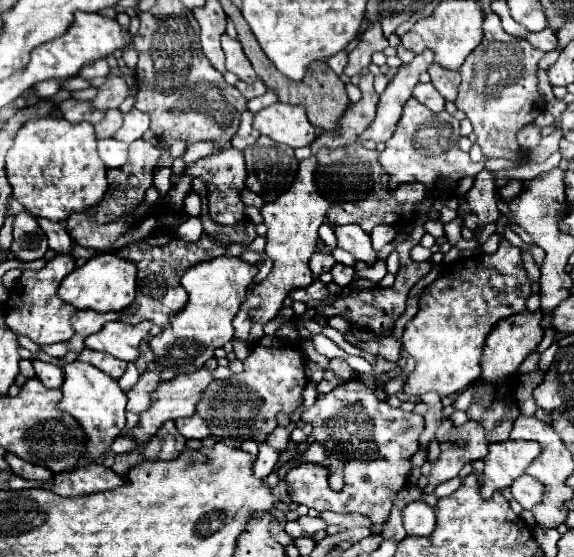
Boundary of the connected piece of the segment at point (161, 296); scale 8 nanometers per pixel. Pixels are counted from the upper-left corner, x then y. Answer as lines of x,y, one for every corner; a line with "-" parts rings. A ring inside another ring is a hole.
202,233
202,237
198,241
188,243
184,239
172,239
170,243
162,245
162,247
152,247
146,241
136,241
136,243
132,243
132,247
128,245
126,249
120,249
118,255
120,257
124,255
124,259
130,259
138,265
138,285
136,285
136,301
134,301
134,305
138,305
136,313
142,317
142,321
150,319
156,325
166,327
170,323
170,319
180,309
184,309
184,305
188,301
188,293
180,285
180,277
184,275
184,271
204,259
224,255
224,243
208,233

